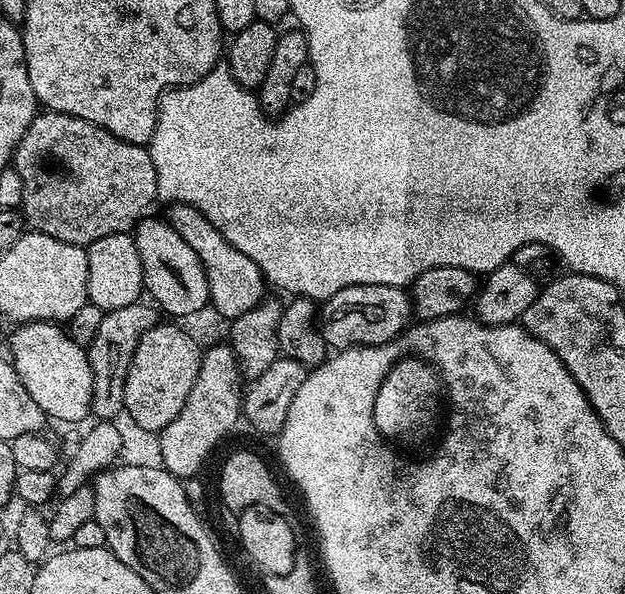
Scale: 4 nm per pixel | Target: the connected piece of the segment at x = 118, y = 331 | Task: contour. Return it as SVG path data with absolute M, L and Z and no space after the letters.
M146 301L124 305L124 309L116 309L103 314L100 329L88 348L92 369L90 415L95 420L114 421L119 418L118 414L120 416L123 414L122 394L128 377L128 365L132 361L132 353L136 353L136 345L140 337L144 337L144 333L159 322L160 315L157 314L159 315L159 312Z

